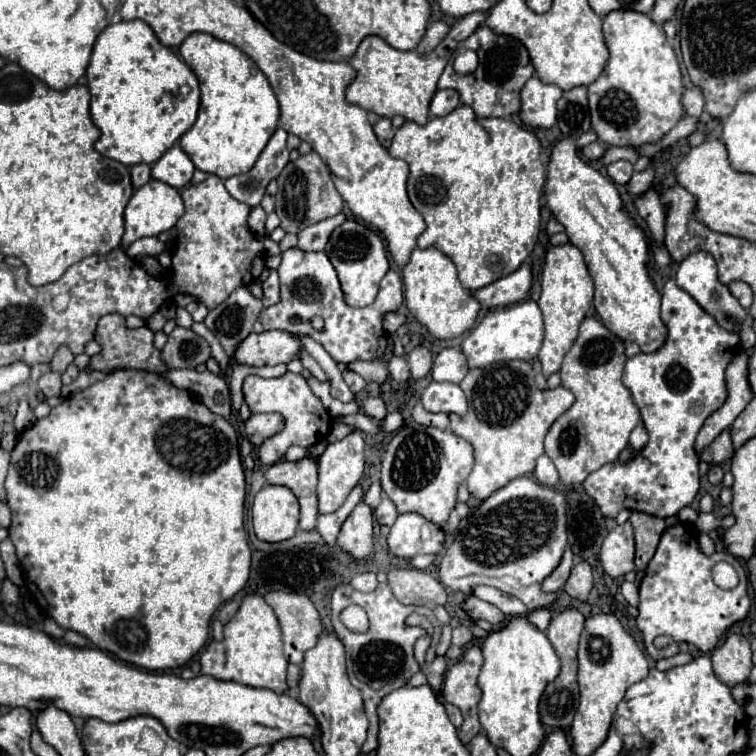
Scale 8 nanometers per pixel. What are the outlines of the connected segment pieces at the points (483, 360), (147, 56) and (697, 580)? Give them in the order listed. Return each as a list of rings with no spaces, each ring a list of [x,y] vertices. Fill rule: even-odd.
[[[522,301],[504,309],[496,309],[486,315],[480,325],[464,339],[462,353],[466,355],[468,367],[486,367],[494,361],[510,361],[510,359],[536,359],[542,345],[542,313],[536,301]]]
[[[134,19],[134,21],[120,21],[116,25],[108,25],[94,43],[86,77],[92,95],[90,117],[94,125],[100,129],[100,139],[94,143],[94,147],[104,157],[116,159],[124,165],[154,163],[196,121],[198,107],[200,107],[200,89],[198,89],[196,75],[190,71],[190,67],[186,67],[186,63],[182,63],[178,55],[174,55],[168,47],[164,47],[156,39],[154,31],[144,21]]]
[[[678,523],[670,529],[664,531],[658,551],[652,557],[646,575],[640,583],[640,607],[638,607],[638,619],[636,625],[644,635],[644,645],[646,651],[652,655],[652,659],[660,657],[670,657],[678,653],[678,645],[668,645],[664,649],[658,649],[654,645],[654,639],[658,635],[670,635],[674,643],[692,643],[696,645],[702,653],[710,653],[718,639],[724,635],[724,631],[744,619],[750,611],[750,597],[748,597],[748,581],[746,581],[746,571],[744,567],[732,557],[730,553],[714,553],[706,557],[698,549],[696,533],[692,525]],[[718,561],[728,561],[736,569],[740,583],[724,591],[712,581],[712,567]]]

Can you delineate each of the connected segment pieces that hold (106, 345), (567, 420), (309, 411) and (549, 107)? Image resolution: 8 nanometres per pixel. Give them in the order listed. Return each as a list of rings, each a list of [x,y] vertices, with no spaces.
[[[108,313],[98,321],[94,341],[102,347],[102,351],[90,357],[90,371],[110,373],[114,369],[142,369],[152,373],[166,373],[170,369],[162,361],[160,351],[154,347],[154,333],[148,327],[140,327],[140,329],[126,327],[126,319],[118,313]]]
[[[586,317],[580,325],[578,339],[574,341],[572,349],[566,353],[560,369],[562,385],[574,393],[576,401],[564,415],[560,415],[554,421],[554,425],[548,429],[548,435],[544,439],[544,453],[554,461],[560,473],[560,481],[564,485],[580,485],[592,471],[600,469],[606,463],[616,461],[618,453],[628,445],[630,431],[640,423],[640,411],[630,399],[630,391],[622,385],[624,363],[626,363],[624,343],[614,333],[610,333],[598,319]]]
[[[290,371],[284,373],[282,377],[274,377],[274,379],[262,379],[262,377],[250,375],[244,381],[244,399],[252,413],[272,413],[274,411],[274,413],[280,413],[286,421],[286,427],[282,431],[278,431],[274,437],[260,443],[258,455],[260,455],[262,465],[278,463],[290,445],[300,445],[300,447],[316,445],[316,443],[324,441],[330,431],[330,423],[332,423],[330,415],[324,409],[322,401],[312,393],[312,389],[308,387],[308,383],[302,375],[296,375]]]
[[[530,77],[520,91],[520,119],[528,127],[550,129],[556,123],[556,101],[560,99],[562,89],[556,85],[540,83],[536,77]]]

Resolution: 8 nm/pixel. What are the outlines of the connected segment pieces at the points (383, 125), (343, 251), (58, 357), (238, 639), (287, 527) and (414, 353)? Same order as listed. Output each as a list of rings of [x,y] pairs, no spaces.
[[[382,117],[376,125],[374,125],[374,133],[376,133],[376,137],[378,137],[378,141],[382,143],[382,147],[390,147],[390,141],[392,141],[392,137],[394,137],[394,129],[392,129],[392,121],[390,119],[386,119],[386,117]]]
[[[346,219],[330,235],[330,241],[326,245],[326,255],[338,273],[346,303],[350,307],[366,307],[366,305],[374,303],[374,299],[378,295],[378,285],[380,285],[382,277],[386,275],[386,271],[390,269],[386,249],[384,249],[380,235],[354,219]]]
[[[62,345],[62,347],[58,347],[56,353],[54,353],[54,357],[52,357],[52,361],[50,361],[50,369],[62,373],[62,371],[68,367],[70,361],[72,361],[72,353],[70,353],[70,349],[68,349],[66,345]]]
[[[246,595],[240,603],[238,613],[224,625],[224,653],[226,663],[224,669],[206,669],[204,675],[212,675],[220,681],[236,681],[250,687],[272,689],[274,693],[286,691],[286,657],[282,651],[280,627],[272,607],[260,595]]]
[[[264,485],[252,505],[254,533],[260,541],[278,543],[294,537],[298,529],[298,499],[288,487]]]
[[[424,345],[412,349],[410,355],[408,355],[408,365],[410,365],[412,379],[426,377],[430,373],[430,369],[432,369],[432,355],[430,355],[430,351]]]

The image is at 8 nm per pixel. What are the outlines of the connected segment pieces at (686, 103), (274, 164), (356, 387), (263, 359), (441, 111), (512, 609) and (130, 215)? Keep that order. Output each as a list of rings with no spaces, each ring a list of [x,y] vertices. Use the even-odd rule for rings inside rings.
[[[698,87],[686,89],[682,95],[682,107],[684,107],[684,115],[686,117],[698,117],[704,109],[704,97],[702,91]]]
[[[278,127],[270,137],[268,145],[264,147],[262,155],[258,157],[258,163],[246,175],[234,175],[234,179],[224,179],[224,187],[234,199],[250,207],[260,205],[266,193],[266,185],[272,179],[276,179],[288,163],[286,137],[288,133],[282,127]]]
[[[344,371],[342,375],[344,375],[344,381],[346,381],[346,385],[350,387],[350,391],[352,391],[352,393],[358,393],[358,391],[362,391],[362,389],[366,387],[366,381],[364,381],[358,373]]]
[[[262,331],[250,333],[239,345],[234,362],[240,365],[278,365],[288,363],[298,351],[300,343],[286,331]]]
[[[444,89],[444,91],[436,91],[430,103],[430,113],[434,117],[444,117],[450,111],[454,111],[460,105],[460,95],[454,89]]]
[[[476,585],[474,587],[474,595],[482,601],[488,601],[492,605],[496,605],[504,615],[526,615],[528,609],[522,601],[514,599],[512,595],[506,595],[494,587],[486,587],[486,585]]]
[[[152,179],[150,183],[146,183],[140,189],[136,189],[134,195],[132,195],[132,199],[126,205],[126,211],[124,211],[126,233],[122,237],[122,247],[126,249],[130,243],[134,243],[140,237],[148,237],[148,235],[156,237],[158,233],[172,229],[182,215],[184,215],[184,201],[180,197],[180,191],[174,189],[174,187],[170,187],[164,181]]]

